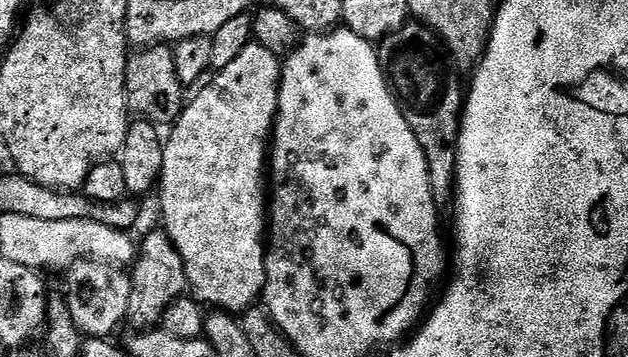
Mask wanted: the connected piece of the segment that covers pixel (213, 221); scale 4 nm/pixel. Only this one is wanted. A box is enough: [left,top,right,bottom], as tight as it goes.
[158,43,281,314]

